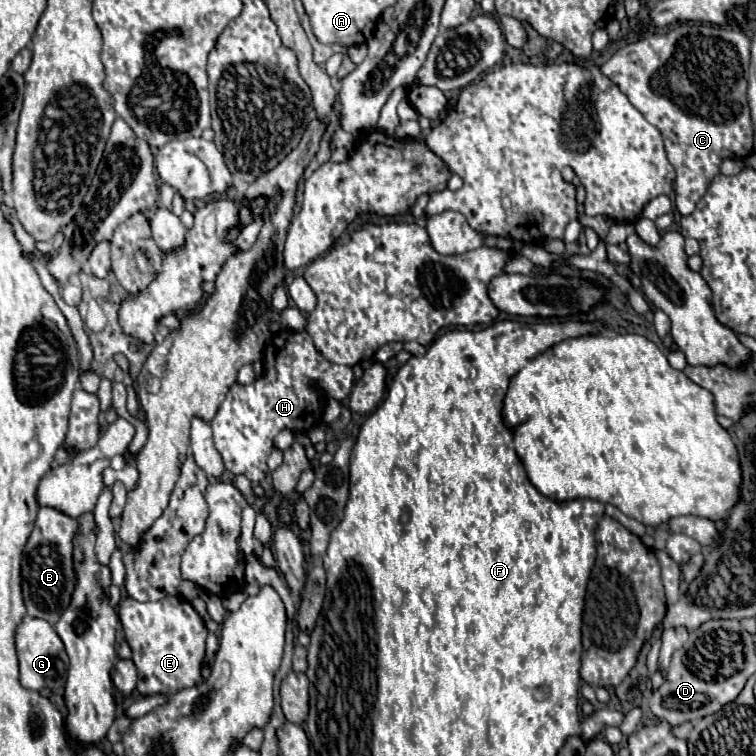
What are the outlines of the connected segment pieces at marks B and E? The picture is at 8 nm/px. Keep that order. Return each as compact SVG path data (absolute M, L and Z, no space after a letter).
M41 506L35 528L27 540L21 564L23 576L23 600L27 614L33 618L43 618L55 626L63 610L71 602L71 590L75 590L75 568L71 566L71 538L75 538L79 522L51 506Z
M167 596L157 602L123 598L117 614L133 650L133 662L139 670L137 690L143 696L175 694L177 690L191 688L201 682L207 628L189 600L183 596Z

